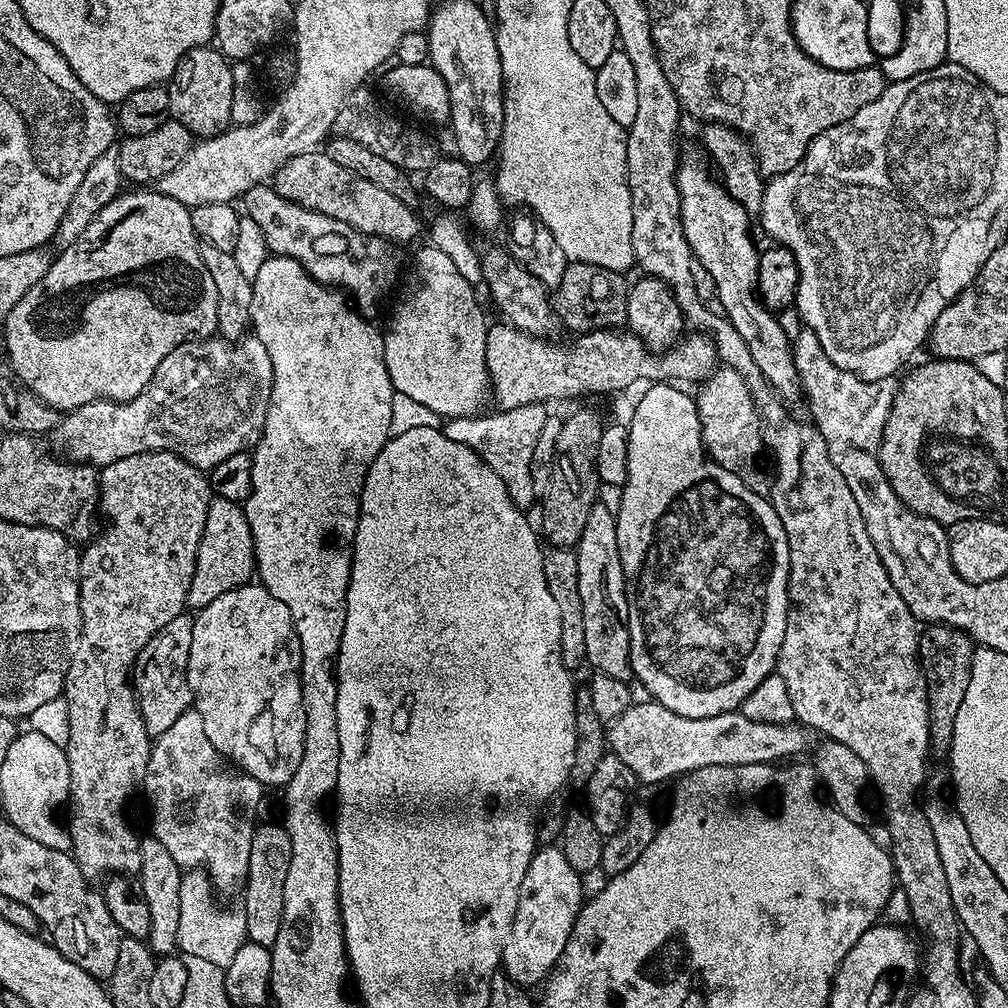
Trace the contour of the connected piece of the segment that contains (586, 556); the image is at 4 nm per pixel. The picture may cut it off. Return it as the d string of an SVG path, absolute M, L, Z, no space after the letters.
M596 503L586 518L586 530L574 549L578 558L578 594L582 594L582 618L586 629L586 660L597 672L627 677L630 672L628 595L624 592L622 558L618 554L616 513Z

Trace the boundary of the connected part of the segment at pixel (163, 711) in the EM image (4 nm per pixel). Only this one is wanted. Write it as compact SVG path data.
M181 614L171 622L166 622L162 630L138 654L130 677L134 685L136 699L140 706L140 717L149 737L161 736L183 712L189 711L193 703L192 691L188 685L188 659L190 641L194 639L193 617Z

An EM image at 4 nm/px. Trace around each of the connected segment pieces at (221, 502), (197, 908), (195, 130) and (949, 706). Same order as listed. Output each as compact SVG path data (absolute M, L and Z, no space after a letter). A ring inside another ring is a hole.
M216 496L206 510L206 526L202 530L202 542L198 542L194 578L190 578L190 594L187 607L199 610L210 606L214 598L249 583L256 571L254 538L246 522L243 507L226 498Z
M188 870L181 875L176 943L184 956L206 958L206 962L214 962L214 966L225 969L246 942L246 922L243 911L219 912L212 901L212 892L214 885L207 871Z
M216 46L190 50L187 59L188 69L186 64L183 71L167 85L171 119L182 122L182 126L186 126L186 130L190 130L193 137L220 136L228 131L232 124L230 114L230 106L234 106L232 64Z
M945 624L927 625L919 633L920 669L926 678L928 695L928 738L933 753L949 751L954 734L954 718L958 718L958 709L962 698L966 698L966 686L970 686L970 666L974 641L962 630Z

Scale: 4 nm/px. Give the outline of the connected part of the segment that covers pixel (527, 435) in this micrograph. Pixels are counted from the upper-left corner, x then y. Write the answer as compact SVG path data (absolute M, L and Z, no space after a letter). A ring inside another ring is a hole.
M523 404L514 410L492 410L489 416L477 414L463 416L454 420L444 420L442 431L454 442L462 442L474 448L477 454L502 478L510 498L521 510L528 510L538 498L534 494L534 486L530 478L534 446L538 446L538 438L542 438L542 430L546 428L546 418L550 414L544 404Z

